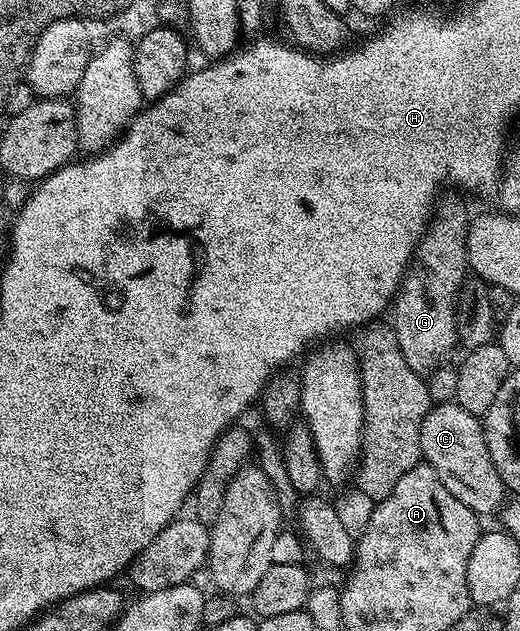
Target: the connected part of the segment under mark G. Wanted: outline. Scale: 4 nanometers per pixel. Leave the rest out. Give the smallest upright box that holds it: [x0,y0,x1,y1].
[390,196,470,375]

